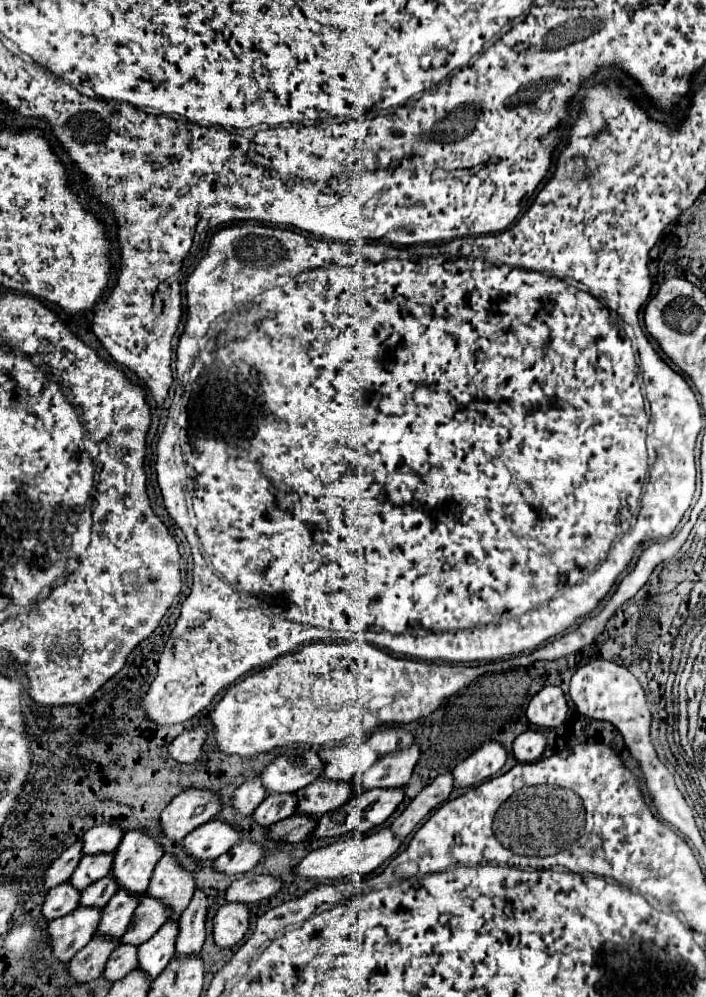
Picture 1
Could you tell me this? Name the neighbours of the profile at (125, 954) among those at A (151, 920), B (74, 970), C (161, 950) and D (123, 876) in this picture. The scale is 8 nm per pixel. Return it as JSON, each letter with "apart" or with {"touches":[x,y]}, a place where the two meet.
{"A":{"touches":[128,944]},"B":{"touches":[108,958]},"C":{"touches":[135,958]},"D":"apart"}

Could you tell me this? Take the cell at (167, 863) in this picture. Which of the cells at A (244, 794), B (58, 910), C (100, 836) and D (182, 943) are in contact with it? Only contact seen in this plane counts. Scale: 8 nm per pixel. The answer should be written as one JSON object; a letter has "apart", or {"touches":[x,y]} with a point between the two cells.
{"A":"apart","B":"apart","C":"apart","D":{"touches":[186,906]}}

